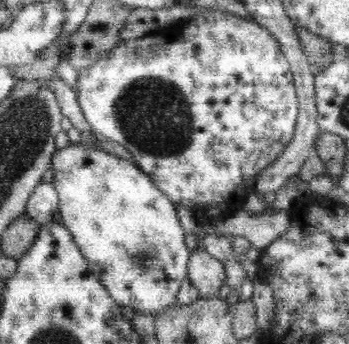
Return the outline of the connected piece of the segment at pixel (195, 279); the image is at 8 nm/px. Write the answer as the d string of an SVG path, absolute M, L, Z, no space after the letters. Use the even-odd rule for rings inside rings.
M199 248L189 256L186 278L200 291L202 298L218 295L219 288L226 283L222 263Z

